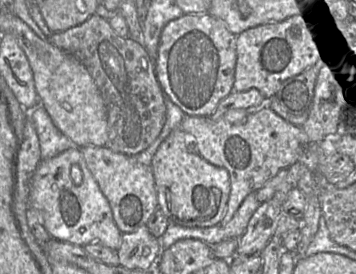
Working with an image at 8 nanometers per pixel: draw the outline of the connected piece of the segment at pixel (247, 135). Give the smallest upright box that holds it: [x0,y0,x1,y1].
[180,104,309,225]

